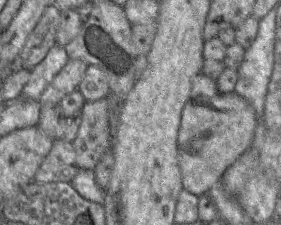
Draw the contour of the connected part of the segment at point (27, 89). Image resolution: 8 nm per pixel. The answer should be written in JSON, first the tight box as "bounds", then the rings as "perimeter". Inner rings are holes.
{"bounds":[20,46,69,100],"perimeter":[[[53,46],[46,57],[36,65],[24,85],[20,97],[39,100],[46,87],[68,63],[69,57],[63,46]]]}

